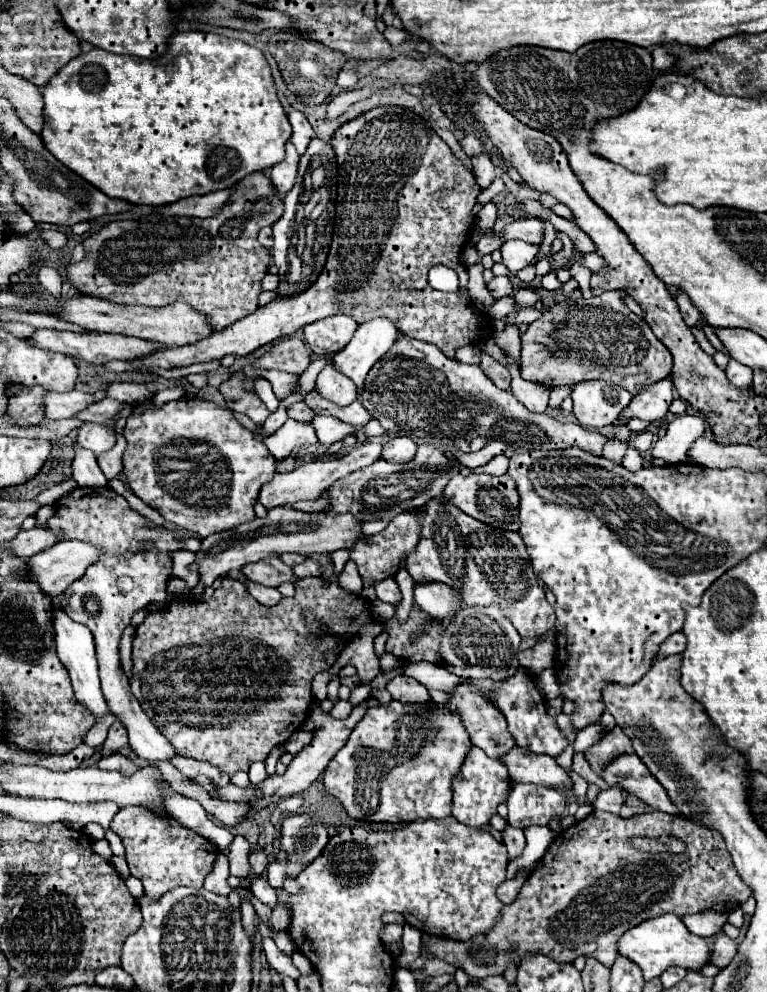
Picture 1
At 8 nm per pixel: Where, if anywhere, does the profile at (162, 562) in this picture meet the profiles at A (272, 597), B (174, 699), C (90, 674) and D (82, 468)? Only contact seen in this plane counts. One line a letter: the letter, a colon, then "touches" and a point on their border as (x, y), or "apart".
A: apart
B: touches (150, 719)
C: touches (95, 654)
D: touches (93, 488)

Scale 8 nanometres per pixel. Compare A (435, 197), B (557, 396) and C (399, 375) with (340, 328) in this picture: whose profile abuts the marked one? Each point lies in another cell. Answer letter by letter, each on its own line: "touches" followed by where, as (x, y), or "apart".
A: touches (333, 315)
B: apart
C: apart

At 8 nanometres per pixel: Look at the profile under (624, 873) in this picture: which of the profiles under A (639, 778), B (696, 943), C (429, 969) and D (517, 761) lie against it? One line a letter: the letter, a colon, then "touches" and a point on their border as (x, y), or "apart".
A: touches (667, 812)
B: touches (640, 923)
C: touches (444, 961)
D: apart

